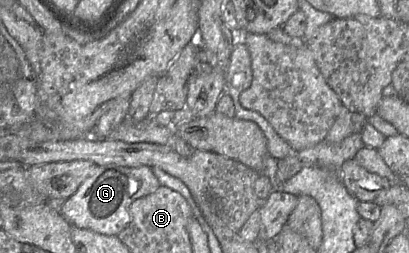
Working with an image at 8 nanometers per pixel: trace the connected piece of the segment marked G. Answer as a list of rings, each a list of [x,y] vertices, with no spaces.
[[[96,165],[94,172],[64,201],[60,213],[72,226],[104,235],[118,235],[130,222],[132,202],[153,193],[159,186],[160,182],[149,166]]]

